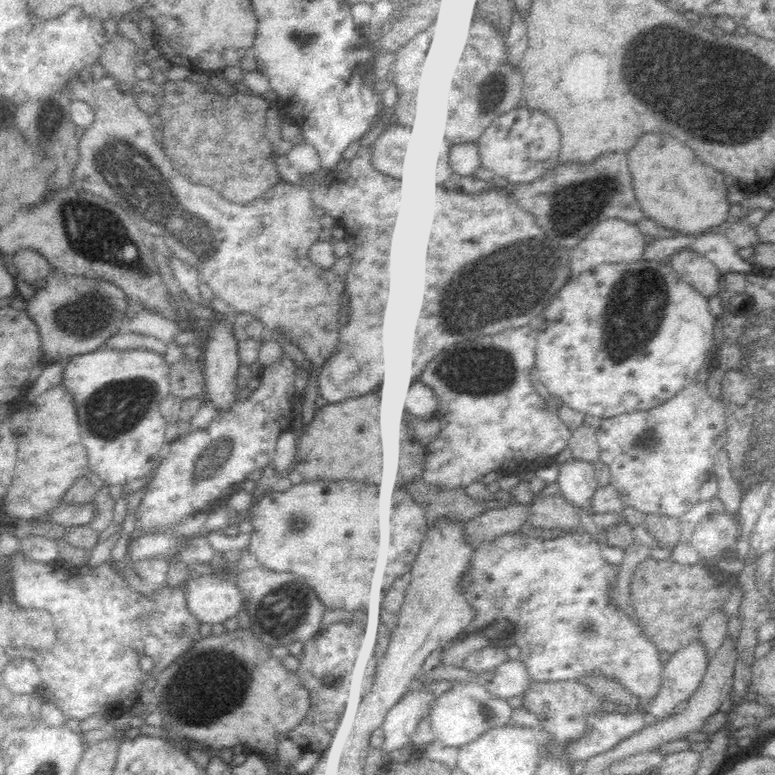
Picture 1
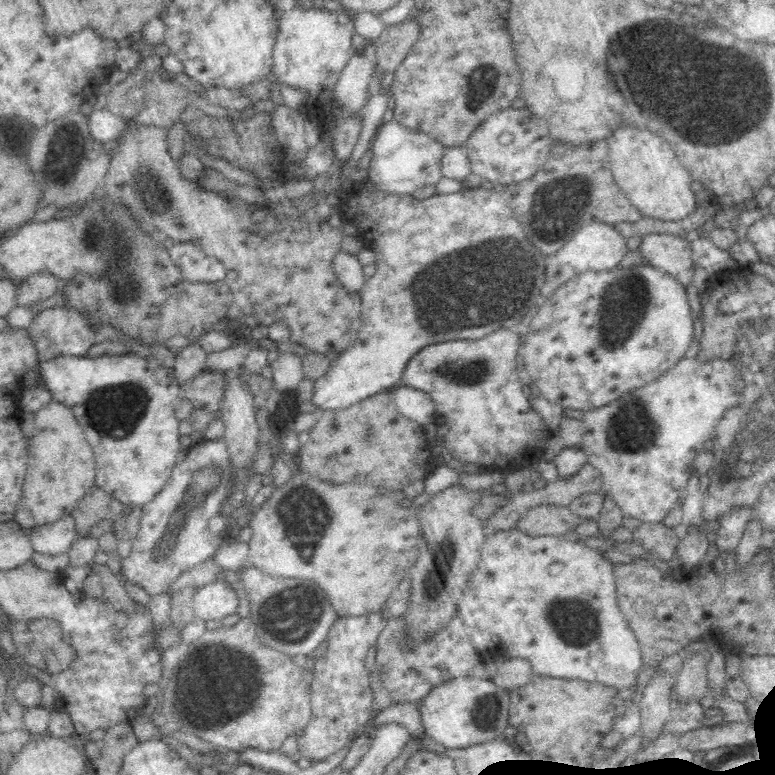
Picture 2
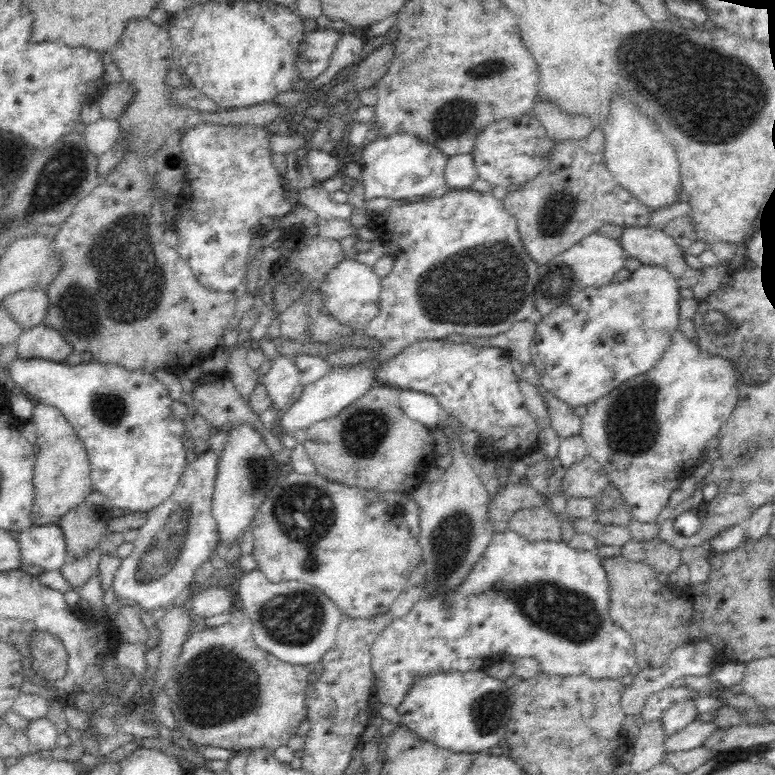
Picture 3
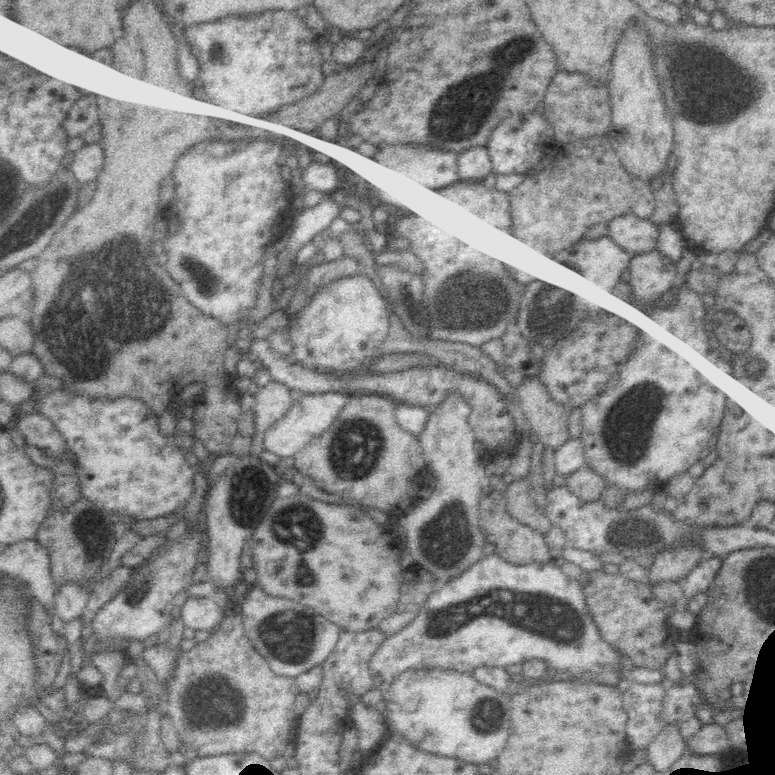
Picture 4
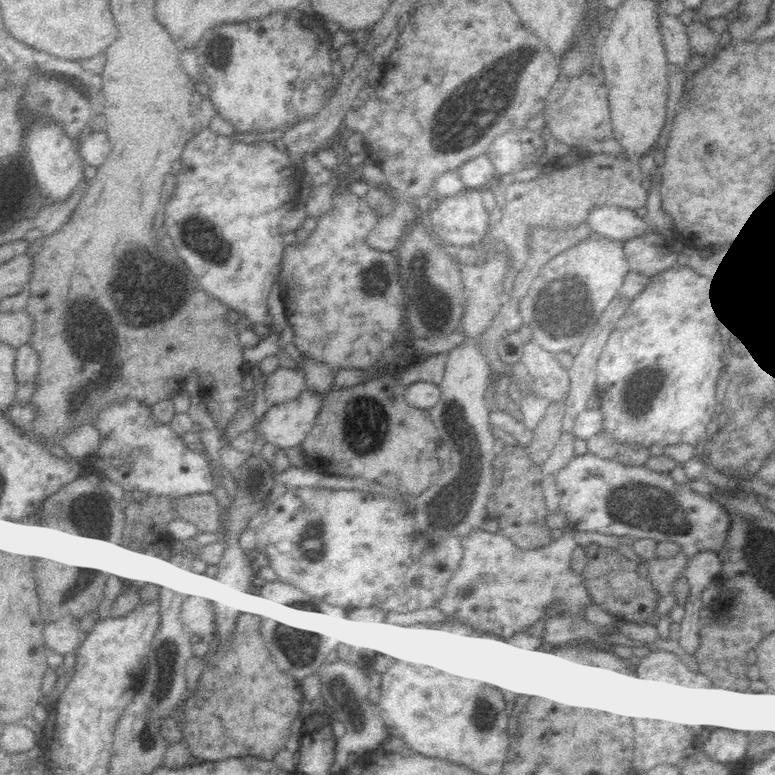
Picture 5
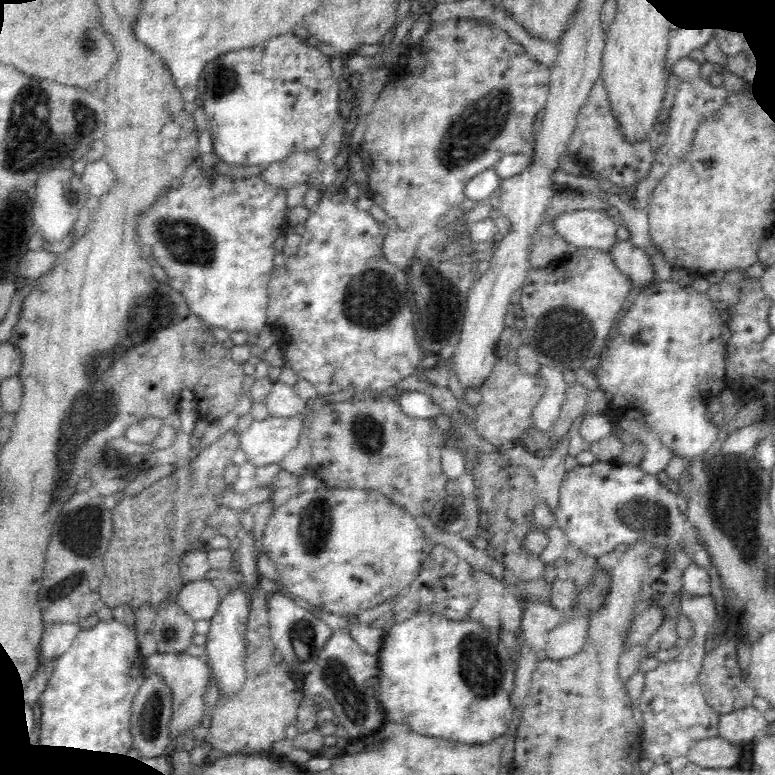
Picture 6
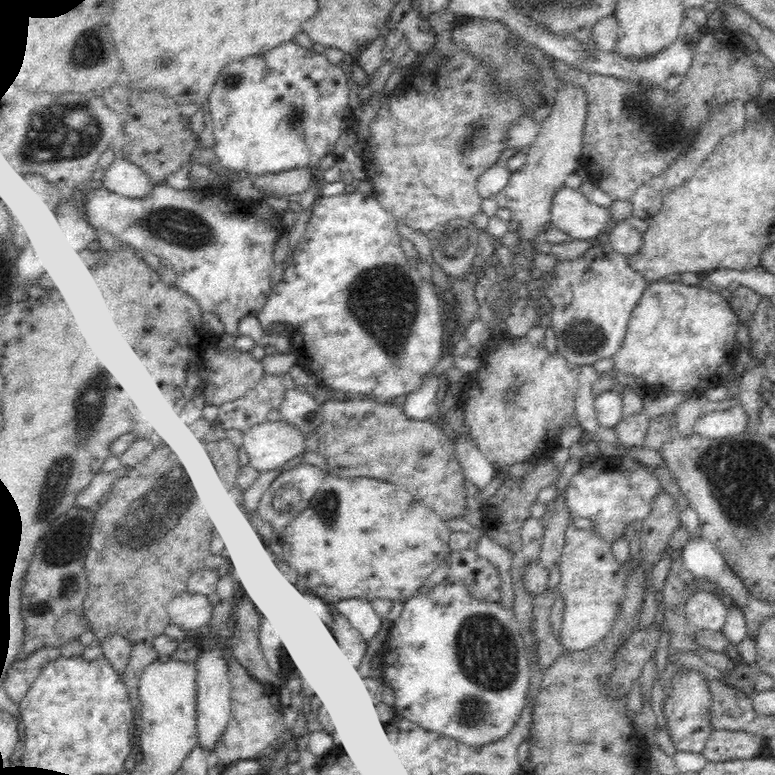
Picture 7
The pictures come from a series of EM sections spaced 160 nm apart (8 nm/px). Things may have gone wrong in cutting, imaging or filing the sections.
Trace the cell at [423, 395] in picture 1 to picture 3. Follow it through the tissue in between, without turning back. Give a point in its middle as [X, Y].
[420, 407]

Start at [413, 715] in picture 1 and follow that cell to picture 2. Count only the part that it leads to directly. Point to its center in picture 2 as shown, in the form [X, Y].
[387, 742]

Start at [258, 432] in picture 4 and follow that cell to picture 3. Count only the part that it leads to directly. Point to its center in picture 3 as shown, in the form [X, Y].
[282, 377]

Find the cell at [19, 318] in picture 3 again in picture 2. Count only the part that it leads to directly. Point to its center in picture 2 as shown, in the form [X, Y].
[40, 287]

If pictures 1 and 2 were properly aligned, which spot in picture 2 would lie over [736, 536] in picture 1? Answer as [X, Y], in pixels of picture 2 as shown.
[721, 533]

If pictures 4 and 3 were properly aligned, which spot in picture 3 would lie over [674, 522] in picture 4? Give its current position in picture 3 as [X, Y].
[681, 508]

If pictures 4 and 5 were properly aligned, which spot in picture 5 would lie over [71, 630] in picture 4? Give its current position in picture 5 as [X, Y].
[70, 643]

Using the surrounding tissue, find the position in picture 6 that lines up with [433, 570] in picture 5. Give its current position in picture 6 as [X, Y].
[430, 583]

